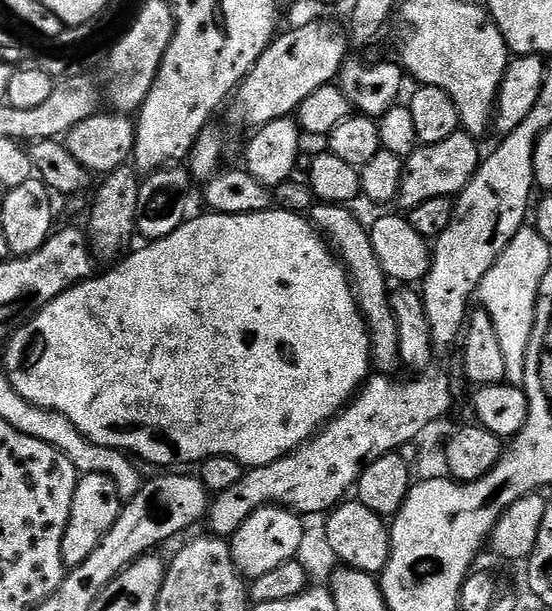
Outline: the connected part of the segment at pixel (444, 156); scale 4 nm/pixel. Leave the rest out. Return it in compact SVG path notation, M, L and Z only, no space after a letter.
M459 131L440 143L432 143L415 149L409 157L405 158L402 166L402 182L396 202L397 208L409 211L420 207L420 203L425 203L428 199L453 198L461 193L462 188L473 179L474 172L478 170L480 164L478 145L479 142L469 133Z

